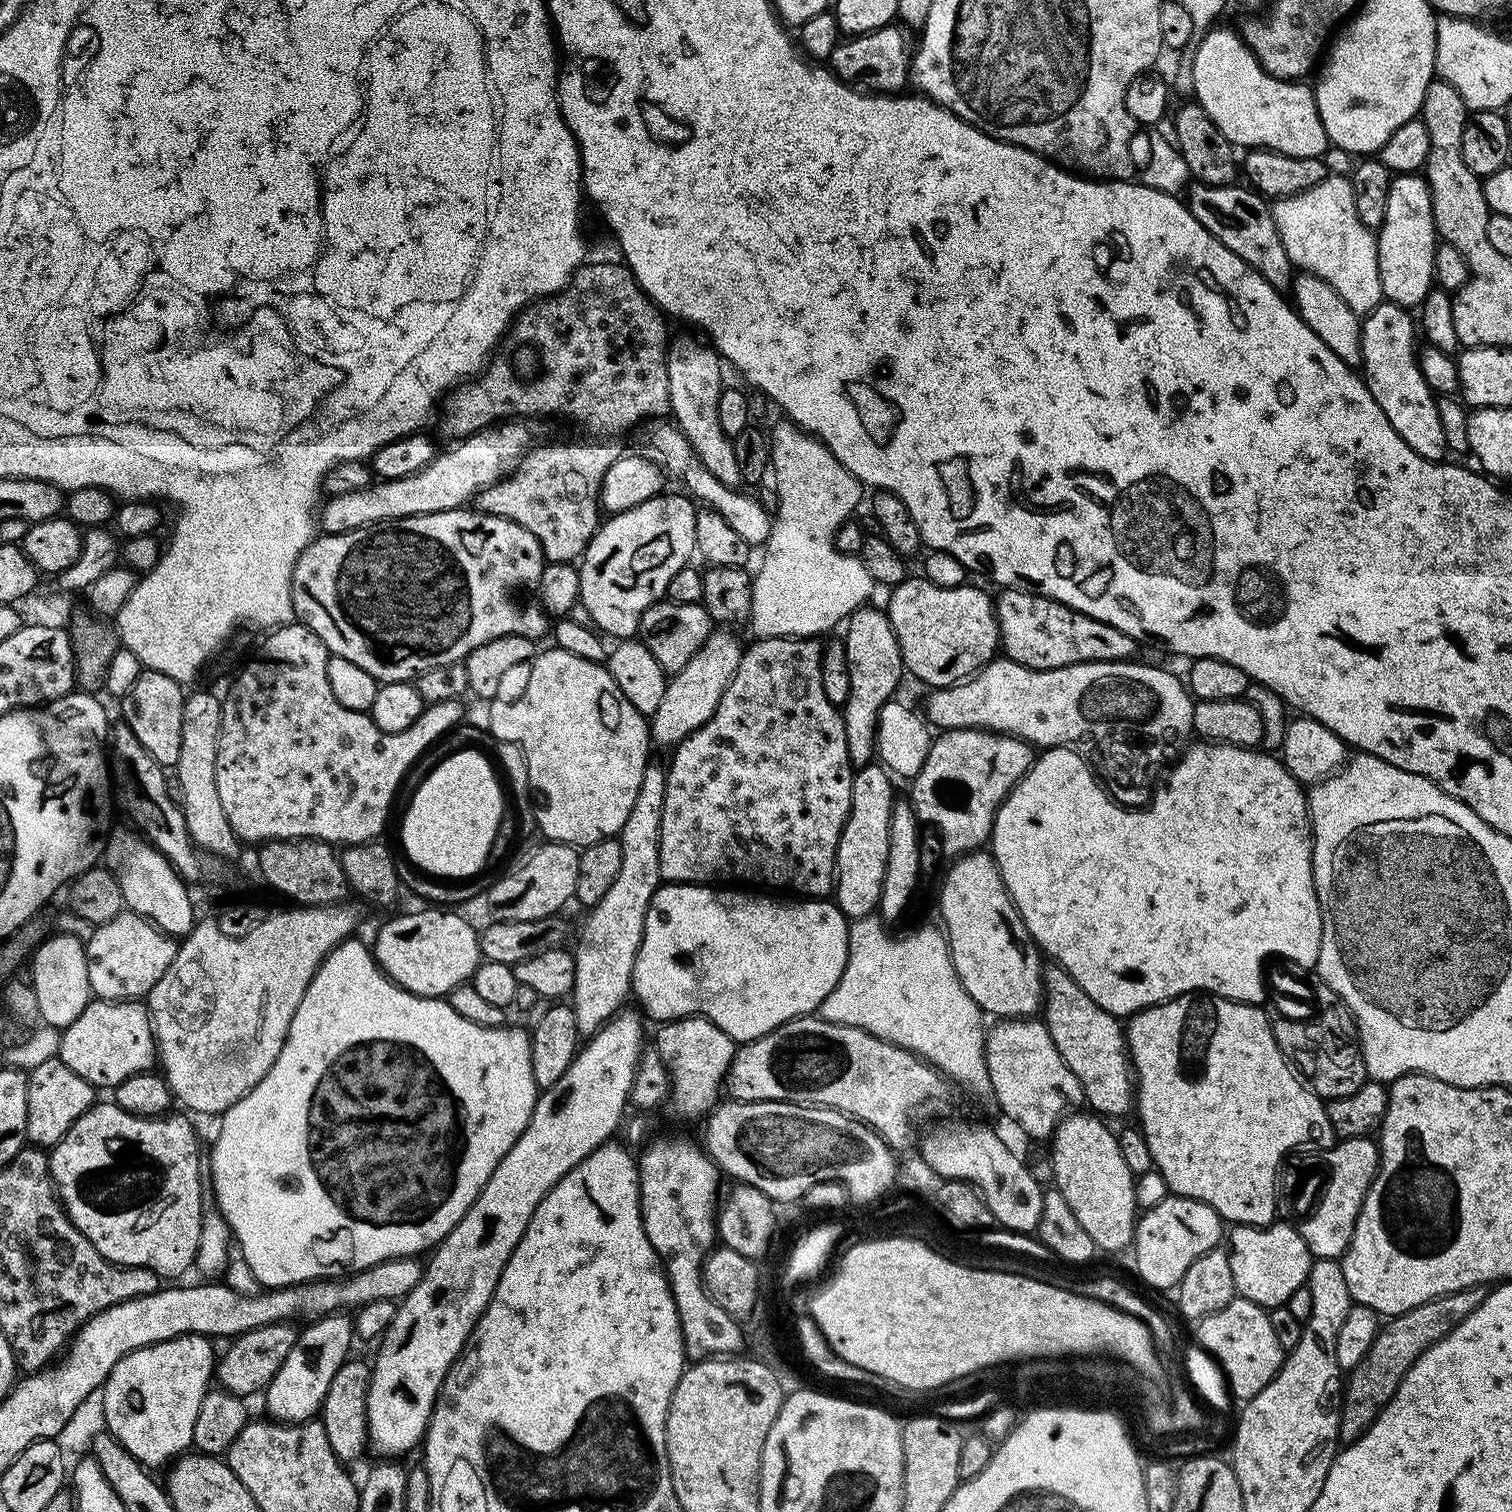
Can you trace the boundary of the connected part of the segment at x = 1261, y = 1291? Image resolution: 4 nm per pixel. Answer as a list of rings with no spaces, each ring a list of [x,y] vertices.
[[[1273,1222],[1262,1228],[1236,1226],[1226,1240],[1230,1270],[1234,1270],[1234,1286],[1243,1299],[1259,1304],[1265,1310],[1287,1305],[1294,1290],[1305,1287],[1313,1255],[1300,1236],[1299,1227]]]

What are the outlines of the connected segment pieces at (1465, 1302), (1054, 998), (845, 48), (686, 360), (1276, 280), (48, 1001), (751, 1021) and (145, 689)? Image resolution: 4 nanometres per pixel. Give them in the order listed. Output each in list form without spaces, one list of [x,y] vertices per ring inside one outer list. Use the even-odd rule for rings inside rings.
[[[1481,1286],[1467,1288],[1454,1294],[1446,1294],[1426,1302],[1422,1306],[1414,1306],[1414,1310],[1404,1312],[1401,1316],[1393,1316],[1386,1327],[1376,1335],[1366,1358],[1356,1368],[1351,1369],[1348,1389],[1342,1392],[1342,1411],[1340,1414],[1340,1436],[1345,1441],[1359,1440],[1368,1430],[1369,1424],[1376,1419],[1380,1409],[1388,1403],[1388,1399],[1396,1393],[1410,1366],[1431,1344],[1438,1343],[1450,1330],[1454,1330],[1488,1296],[1489,1289]]]
[[[1049,963],[1043,969],[1042,979],[1042,1022],[1048,1028],[1050,1038],[1054,1038],[1062,1062],[1066,1062],[1074,1078],[1078,1078],[1084,1104],[1104,1118],[1131,1113],[1134,1108],[1134,1072],[1130,1067],[1125,1025],[1114,1014],[1102,1010],[1102,1006],[1098,1006],[1098,1002],[1094,1002],[1094,998],[1090,998],[1090,994],[1086,994],[1086,990],[1082,990],[1082,986],[1078,986],[1078,982],[1074,982],[1059,964]]]
[[[889,26],[841,39],[831,54],[830,67],[839,80],[851,84],[853,88],[873,94],[903,93],[910,84],[913,58],[910,48],[908,52],[907,34],[903,27]]]
[[[680,336],[677,340],[675,337],[669,349],[668,377],[671,394],[669,411],[675,427],[679,428],[690,442],[699,464],[710,470],[710,474],[714,474],[718,482],[722,482],[728,488],[739,489],[742,481],[738,461],[734,458],[733,437],[726,435],[722,430],[722,422],[718,422],[718,398],[722,391],[722,383],[720,384],[722,360],[715,348],[709,346],[703,339],[700,340],[695,340],[692,336]]]
[[[1199,182],[1191,185],[1193,188],[1186,195],[1188,211],[1202,222],[1202,226],[1214,238],[1222,242],[1242,262],[1246,262],[1255,272],[1262,274],[1270,286],[1278,290],[1291,289],[1294,279],[1294,265],[1286,254],[1286,246],[1282,246],[1282,238],[1278,238],[1278,226],[1274,226],[1272,209],[1269,201],[1251,187],[1223,184],[1210,186]]]
[[[54,934],[33,953],[30,962],[30,985],[37,999],[37,1013],[47,1027],[57,1030],[68,1028],[69,1024],[82,1014],[85,1006],[91,1003],[84,945],[82,940],[79,941],[74,936]]]
[[[668,882],[657,888],[654,898],[646,910],[644,937],[640,943],[638,954],[634,958],[631,995],[634,1000],[636,996],[637,1002],[641,1004],[639,1007],[645,1013],[648,1011],[656,1022],[679,1020],[685,1016],[704,1016],[737,1042],[756,1040],[758,1037],[766,1035],[767,1032],[772,1032],[779,1024],[785,1024],[787,1020],[815,1013],[819,1009],[820,1003],[834,990],[834,986],[838,986],[838,978],[842,978],[842,970],[846,970],[848,961],[849,927],[849,921],[841,914],[835,903],[828,898],[777,898],[772,894],[757,894],[752,890],[737,890],[732,886]]]
[[[141,671],[138,682],[122,698],[124,704],[123,723],[134,730],[138,742],[146,746],[150,758],[165,770],[175,769],[178,753],[182,751],[182,706],[185,689],[177,680],[161,672]]]

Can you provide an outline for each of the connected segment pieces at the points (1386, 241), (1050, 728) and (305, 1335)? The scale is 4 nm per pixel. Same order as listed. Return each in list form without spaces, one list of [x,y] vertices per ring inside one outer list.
[[[1420,174],[1397,175],[1386,198],[1386,218],[1376,236],[1378,270],[1385,301],[1400,304],[1409,310],[1424,303],[1426,294],[1434,287],[1432,263],[1437,243],[1432,195],[1427,180]]]
[[[994,658],[967,680],[929,691],[926,720],[936,730],[984,728],[987,732],[1005,732],[1040,750],[1056,748],[1056,740],[1076,740],[1076,736],[1084,736],[1084,732],[1096,732],[1096,720],[1124,720],[1124,728],[1144,732],[1144,736],[1180,736],[1180,732],[1193,732],[1194,697],[1185,681],[1164,668],[1132,663],[1136,662],[1093,660],[1091,664],[1034,670],[1007,658]]]
[[[333,1314],[330,1316],[321,1316],[313,1319],[308,1329],[301,1331],[294,1342],[294,1350],[286,1354],[286,1362],[274,1374],[274,1378],[268,1383],[262,1399],[268,1407],[267,1415],[276,1422],[287,1422],[289,1424],[301,1424],[303,1420],[313,1419],[319,1413],[321,1406],[326,1398],[326,1390],[330,1390],[330,1382],[334,1382],[334,1374],[350,1358],[348,1352],[352,1348],[354,1341],[354,1320],[348,1314]]]

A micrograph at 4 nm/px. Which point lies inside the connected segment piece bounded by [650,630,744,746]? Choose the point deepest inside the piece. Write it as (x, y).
(692, 695)

